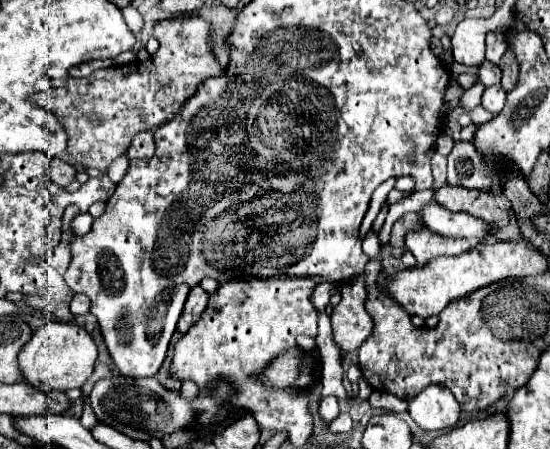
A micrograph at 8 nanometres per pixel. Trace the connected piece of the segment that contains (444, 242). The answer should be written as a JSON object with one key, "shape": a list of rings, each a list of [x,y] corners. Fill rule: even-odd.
{"shape":[[[425,227],[421,231],[407,231],[407,235],[405,235],[405,249],[415,255],[419,265],[425,265],[433,257],[465,253],[471,247],[473,247],[473,241],[449,239],[449,237],[429,231]]]}

